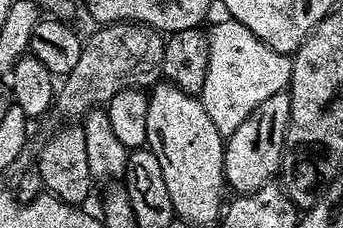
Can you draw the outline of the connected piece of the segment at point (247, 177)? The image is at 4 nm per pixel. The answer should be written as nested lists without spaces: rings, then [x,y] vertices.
[[[287,90],[262,101],[234,133],[227,136],[224,145],[224,182],[233,187],[236,195],[249,195],[273,182],[280,173],[280,161],[284,157],[284,138],[290,125],[290,99]]]

